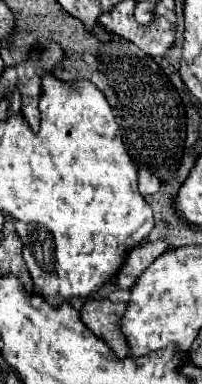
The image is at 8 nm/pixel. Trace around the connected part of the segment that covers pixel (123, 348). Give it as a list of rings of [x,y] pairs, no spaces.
[[[89,299],[89,301],[85,301],[85,305],[81,309],[83,323],[97,337],[101,337],[121,359],[129,355],[129,345],[119,329],[119,321],[125,313],[125,307],[127,307],[127,303],[113,303],[109,299],[101,299],[101,301]]]

